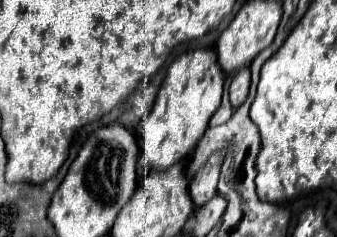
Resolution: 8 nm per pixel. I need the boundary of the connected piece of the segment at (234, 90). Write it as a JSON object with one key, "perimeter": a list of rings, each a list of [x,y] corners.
{"perimeter":[[[246,67],[246,69],[240,69],[236,73],[236,77],[234,77],[232,85],[230,85],[230,103],[232,103],[234,109],[240,107],[246,101],[248,89],[250,89],[250,69]]]}

